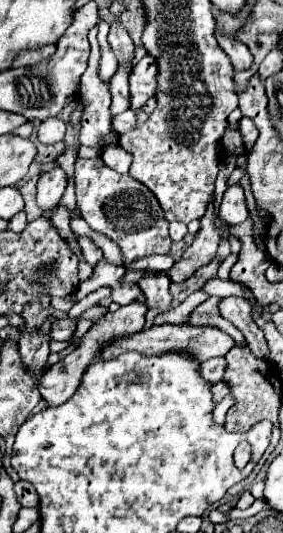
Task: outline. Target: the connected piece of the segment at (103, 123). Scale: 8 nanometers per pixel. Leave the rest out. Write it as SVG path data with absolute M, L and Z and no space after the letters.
M97 25L89 29L89 43L91 43L91 57L89 67L81 77L79 99L83 103L81 115L81 143L91 147L101 147L101 137L111 131L109 119L109 89L107 83L99 77L99 43L97 43Z

